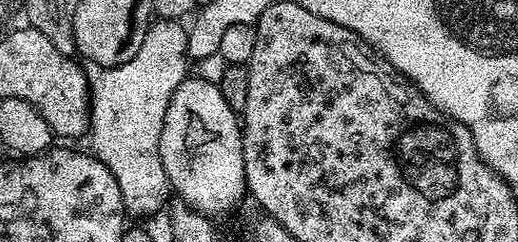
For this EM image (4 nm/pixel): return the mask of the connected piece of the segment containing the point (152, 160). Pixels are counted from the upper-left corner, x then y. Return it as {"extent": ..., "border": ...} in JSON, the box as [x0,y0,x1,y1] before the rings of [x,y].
{"extent":[90,20,188,215],"border":[[[156,20],[146,31],[139,52],[131,61],[121,66],[106,68],[93,85],[91,97],[90,131],[92,152],[107,165],[119,183],[121,196],[128,214],[151,215],[160,211],[168,202],[171,188],[163,169],[159,153],[159,137],[162,136],[163,121],[167,105],[175,89],[188,76],[188,30],[176,20]]]}

